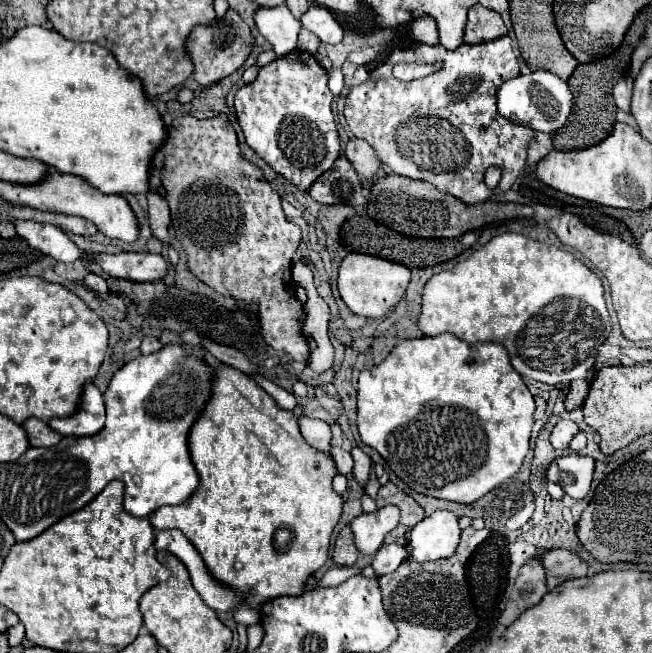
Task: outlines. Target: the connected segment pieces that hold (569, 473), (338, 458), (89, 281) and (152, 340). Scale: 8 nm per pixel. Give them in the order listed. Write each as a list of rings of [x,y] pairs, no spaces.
[[[570,454],[556,458],[548,468],[548,480],[560,484],[574,500],[586,498],[594,478],[594,458]]]
[[[332,448],[332,456],[334,456],[334,462],[336,462],[338,470],[340,470],[344,476],[352,474],[352,466],[354,466],[354,462],[352,462],[350,452],[346,452],[346,450],[342,450],[342,448]]]
[[[88,272],[88,274],[84,276],[84,284],[86,284],[90,290],[98,292],[98,294],[104,294],[104,292],[108,292],[106,280],[104,280],[102,276],[98,276],[98,274],[92,274],[92,272]]]
[[[144,336],[142,346],[140,346],[142,354],[152,354],[152,352],[156,352],[156,350],[160,350],[160,348],[162,348],[162,342],[160,342],[156,336]]]

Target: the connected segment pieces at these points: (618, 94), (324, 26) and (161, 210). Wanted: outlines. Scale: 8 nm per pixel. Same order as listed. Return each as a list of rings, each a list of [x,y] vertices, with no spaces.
[[[620,78],[614,86],[614,100],[616,100],[616,106],[620,110],[624,110],[626,114],[630,114],[630,100],[632,100],[632,86],[634,86],[634,80],[632,78]]]
[[[310,6],[308,12],[300,20],[302,20],[302,26],[306,30],[310,30],[312,34],[316,34],[320,38],[320,42],[324,42],[324,44],[338,44],[342,40],[344,30],[336,22],[332,12],[326,8]]]
[[[156,192],[146,194],[148,201],[149,223],[153,235],[163,242],[169,242],[168,227],[171,222],[168,203]]]

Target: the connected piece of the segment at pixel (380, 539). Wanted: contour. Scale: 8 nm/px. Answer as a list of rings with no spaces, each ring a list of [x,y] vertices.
[[[394,506],[380,508],[374,514],[360,514],[352,520],[354,540],[360,554],[376,554],[384,544],[384,536],[392,532],[398,524],[400,512]]]

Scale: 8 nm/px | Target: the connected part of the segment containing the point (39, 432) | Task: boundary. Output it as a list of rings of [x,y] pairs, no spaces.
[[[28,418],[22,428],[28,434],[28,442],[30,446],[38,448],[38,446],[54,446],[62,440],[62,436],[58,432],[54,432],[46,422],[38,420],[38,418]]]

